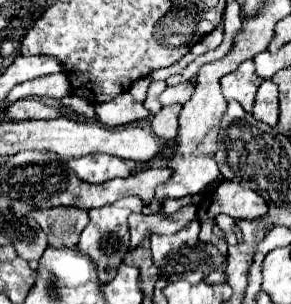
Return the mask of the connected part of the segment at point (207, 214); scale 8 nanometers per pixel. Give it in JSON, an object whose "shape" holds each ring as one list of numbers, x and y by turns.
{"shape":[[223,180,211,194,203,198,203,202,197,206,197,218,201,222,199,240,213,242,219,252,227,254,227,242,213,234,215,214,221,212,235,218,257,218,267,212,267,204,255,190,243,188,231,180]]}

